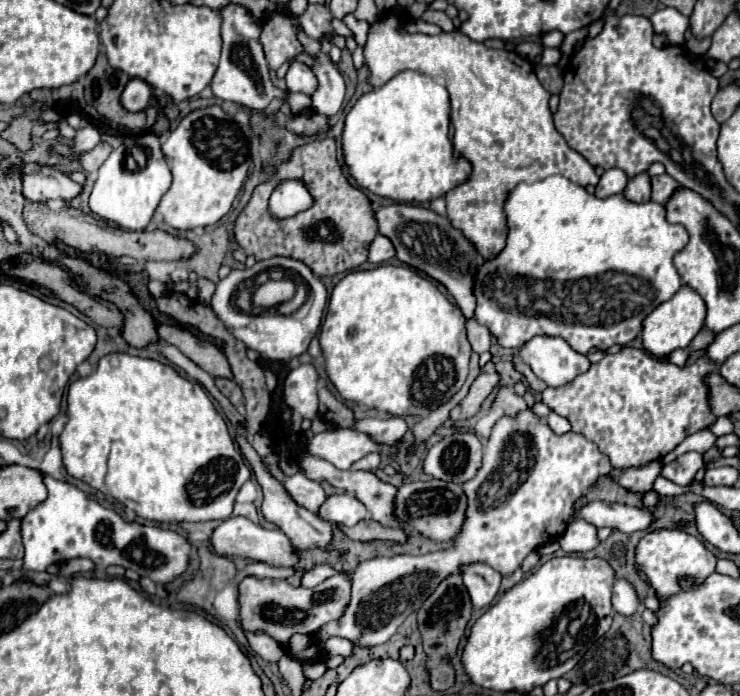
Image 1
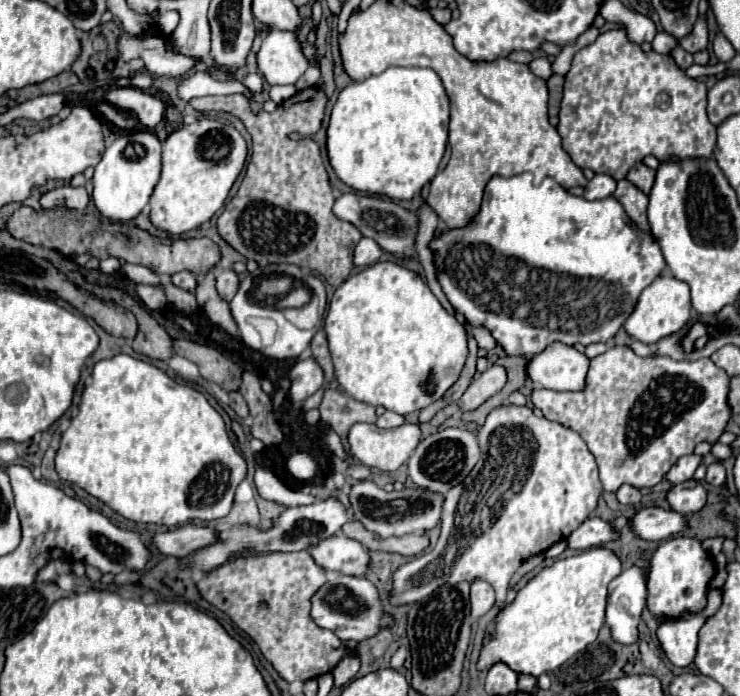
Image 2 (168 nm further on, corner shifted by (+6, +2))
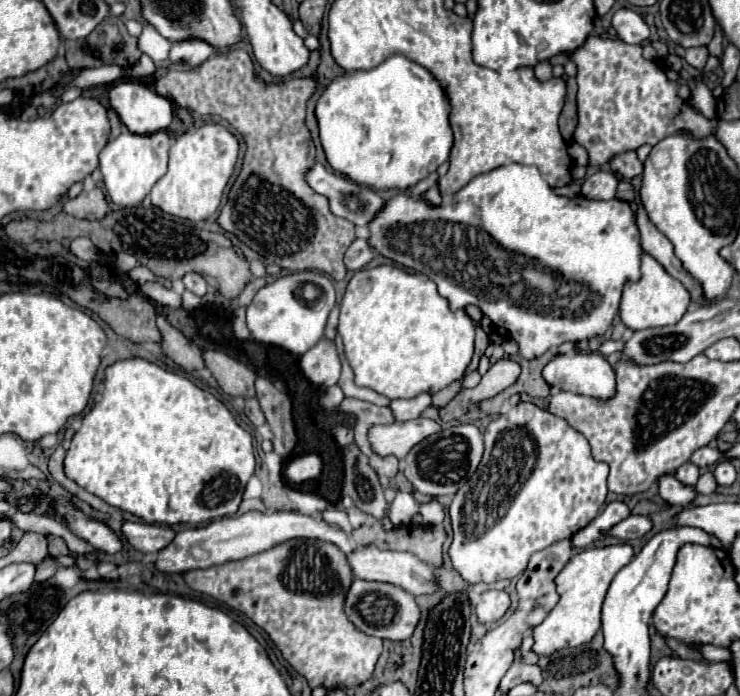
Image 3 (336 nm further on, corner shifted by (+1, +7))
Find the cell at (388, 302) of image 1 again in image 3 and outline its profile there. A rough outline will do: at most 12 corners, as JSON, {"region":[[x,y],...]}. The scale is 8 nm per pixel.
{"region":[[361,269],[339,335],[359,387],[435,395],[475,325],[427,275]]}

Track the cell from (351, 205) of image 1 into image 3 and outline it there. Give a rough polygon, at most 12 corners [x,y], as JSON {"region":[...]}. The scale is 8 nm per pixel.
{"region":[[245,51],[155,91],[247,141],[219,225],[289,271],[345,279],[355,225],[307,185],[311,77]]}

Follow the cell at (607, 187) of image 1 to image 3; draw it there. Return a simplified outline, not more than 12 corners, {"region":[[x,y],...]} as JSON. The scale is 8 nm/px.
{"region":[[599,169],[585,179],[581,193],[587,199],[615,197],[619,179]]}

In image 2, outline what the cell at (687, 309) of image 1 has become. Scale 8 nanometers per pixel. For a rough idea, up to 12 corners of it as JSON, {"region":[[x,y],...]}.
{"region":[[662,274],[624,322],[654,344],[690,318],[690,288]]}

